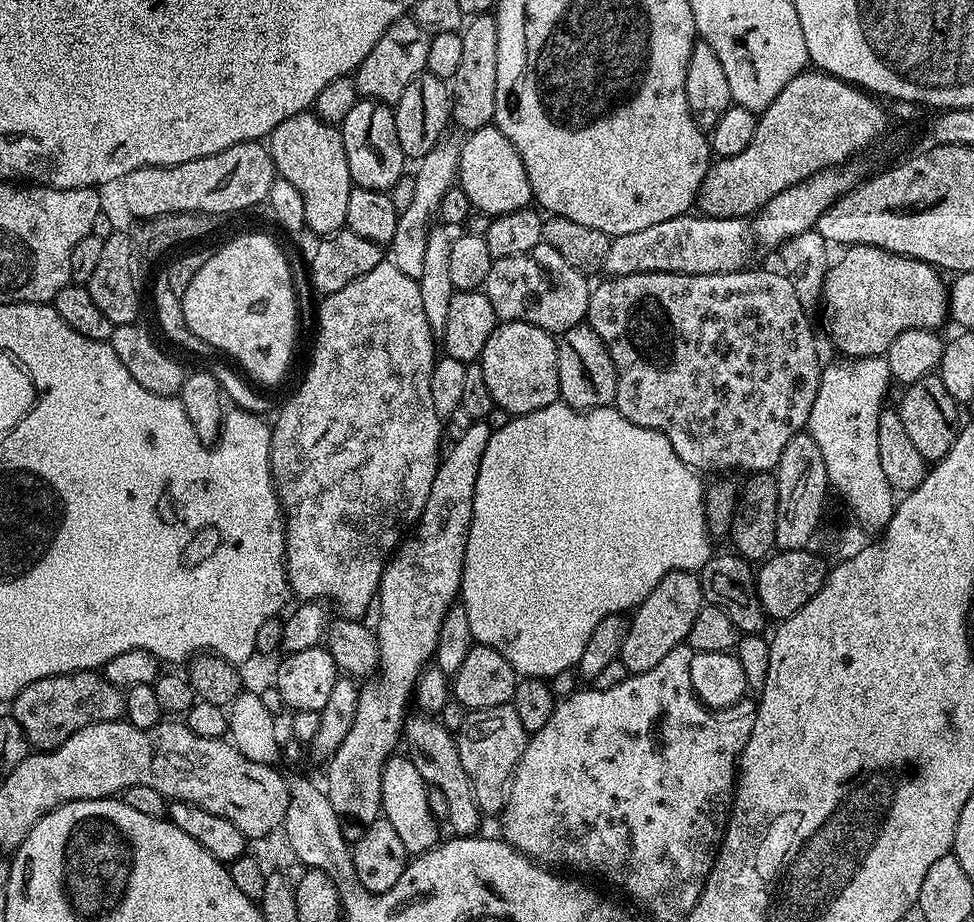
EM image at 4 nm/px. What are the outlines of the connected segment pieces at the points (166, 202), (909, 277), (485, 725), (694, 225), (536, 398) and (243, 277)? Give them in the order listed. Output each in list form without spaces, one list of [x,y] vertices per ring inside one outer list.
[[[247,140],[206,158],[139,168],[125,176],[119,188],[130,217],[148,219],[180,211],[226,214],[252,208],[255,204],[263,205],[270,194],[270,186],[277,179],[278,173],[267,147],[255,140]]]
[[[865,244],[851,245],[841,252],[844,253],[831,261],[825,274],[822,295],[824,324],[832,331],[832,340],[840,351],[837,353],[845,357],[883,356],[898,334],[911,328],[936,330],[946,320],[946,284],[940,281],[941,273],[932,265]]]
[[[512,704],[478,708],[469,711],[467,715],[468,717],[460,724],[460,732],[455,733],[458,758],[462,758],[462,767],[466,769],[466,774],[470,778],[470,786],[474,790],[476,805],[480,807],[481,813],[503,813],[512,789],[512,775],[516,772],[518,762],[524,753],[524,745],[528,743],[530,736],[524,731],[522,719],[518,718],[518,711]]]
[[[685,214],[670,218],[670,222],[657,222],[646,230],[634,230],[634,234],[622,234],[610,239],[610,254],[606,254],[604,272],[608,276],[625,276],[639,272],[681,272],[682,274],[722,274],[747,269],[752,260],[752,251],[758,247],[758,237],[747,219],[714,218],[703,214]]]
[[[517,320],[497,323],[494,334],[490,334],[486,346],[482,346],[478,363],[482,370],[482,378],[486,378],[486,386],[490,386],[493,405],[506,410],[512,417],[525,416],[534,410],[542,410],[560,400],[556,340],[553,333],[542,330],[538,326]]]
[[[248,232],[245,236],[234,237],[221,248],[217,247],[210,262],[206,262],[191,279],[190,286],[186,287],[184,296],[180,298],[180,305],[186,326],[190,326],[190,330],[194,330],[194,334],[198,334],[209,349],[216,351],[217,348],[233,356],[241,365],[236,364],[257,385],[276,384],[287,374],[292,364],[292,351],[296,348],[296,291],[292,288],[289,257],[284,257],[283,250],[270,237],[260,232]]]

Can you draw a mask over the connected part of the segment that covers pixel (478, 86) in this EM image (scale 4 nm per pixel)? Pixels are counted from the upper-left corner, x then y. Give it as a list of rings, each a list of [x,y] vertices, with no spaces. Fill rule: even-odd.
[[[492,14],[473,16],[460,32],[462,62],[450,81],[452,120],[464,127],[465,133],[489,127],[496,118],[496,91],[498,90],[498,26]]]

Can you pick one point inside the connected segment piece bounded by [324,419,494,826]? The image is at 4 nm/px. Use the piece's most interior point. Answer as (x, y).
(421, 581)

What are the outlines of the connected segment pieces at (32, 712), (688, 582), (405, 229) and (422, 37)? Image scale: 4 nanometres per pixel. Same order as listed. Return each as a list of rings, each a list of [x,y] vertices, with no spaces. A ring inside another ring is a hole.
[[[94,670],[39,679],[20,691],[10,712],[23,730],[29,745],[37,751],[56,749],[83,726],[117,720],[123,715],[123,693]]]
[[[671,572],[666,574],[666,578],[662,578],[662,582],[654,586],[654,590],[650,590],[650,594],[640,603],[640,607],[631,613],[626,642],[622,642],[619,658],[626,665],[629,673],[639,674],[646,670],[654,670],[654,666],[658,666],[658,662],[662,662],[662,658],[666,658],[670,650],[685,643],[690,634],[690,626],[694,626],[694,618],[698,618],[698,610],[702,610],[705,603],[700,577],[697,573]]]
[[[442,138],[415,165],[414,175],[414,198],[410,201],[410,206],[400,213],[398,218],[398,230],[394,230],[394,238],[390,245],[390,262],[398,266],[404,274],[410,274],[410,278],[419,281],[422,269],[424,269],[424,259],[426,258],[426,246],[428,245],[428,235],[432,233],[434,227],[434,217],[439,213],[442,198],[457,183],[460,174],[460,146],[461,141],[448,140]]]
[[[411,15],[403,16],[388,27],[386,34],[382,34],[382,38],[374,46],[374,50],[366,54],[366,58],[356,69],[354,79],[361,97],[395,105],[396,100],[402,98],[406,86],[410,86],[410,82],[414,82],[414,78],[427,69],[429,54],[429,33],[425,32],[424,27]]]

